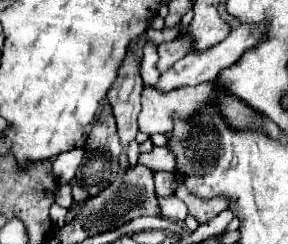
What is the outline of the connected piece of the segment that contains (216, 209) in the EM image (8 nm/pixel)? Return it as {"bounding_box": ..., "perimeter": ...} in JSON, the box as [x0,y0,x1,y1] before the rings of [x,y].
{"bounding_box":[176,181,228,223],"perimeter":[[[178,181],[176,197],[182,199],[188,205],[188,213],[192,217],[196,217],[196,221],[200,221],[200,223],[206,223],[212,217],[216,217],[220,211],[228,209],[228,201],[226,199],[198,199],[190,191],[186,191],[184,183],[180,183],[180,181]]]}

